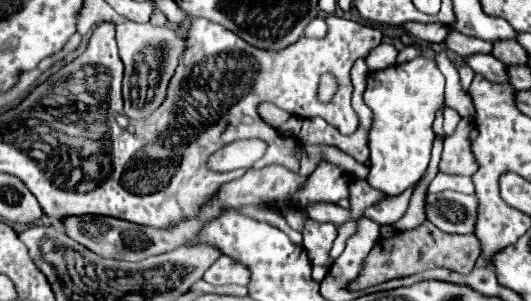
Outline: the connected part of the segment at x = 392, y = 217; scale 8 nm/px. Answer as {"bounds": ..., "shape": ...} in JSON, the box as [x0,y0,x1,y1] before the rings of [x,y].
{"bounds":[364,187,414,225],"shape":[[[410,187],[410,189],[406,189],[406,191],[400,193],[400,195],[384,197],[384,199],[378,201],[376,205],[368,207],[368,209],[364,211],[364,217],[376,221],[378,225],[392,225],[394,221],[398,221],[398,219],[404,215],[404,211],[406,211],[406,207],[408,207],[408,201],[410,201],[410,197],[412,197],[412,191],[414,191],[414,189]]]}

